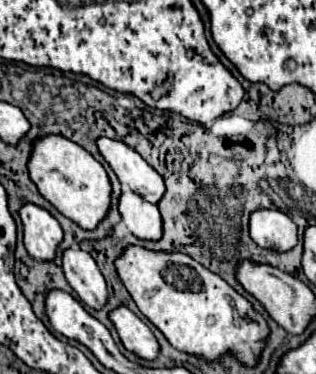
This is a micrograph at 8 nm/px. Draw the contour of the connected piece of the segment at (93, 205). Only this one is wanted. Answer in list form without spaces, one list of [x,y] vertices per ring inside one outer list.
[[[44,135],[32,143],[28,173],[42,197],[82,229],[94,229],[110,205],[110,181],[102,163],[62,135]]]

